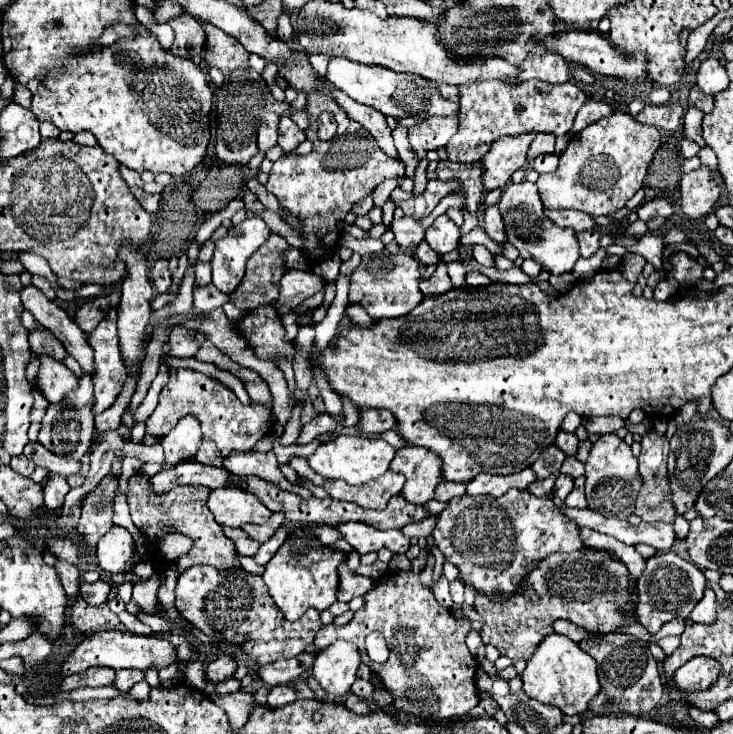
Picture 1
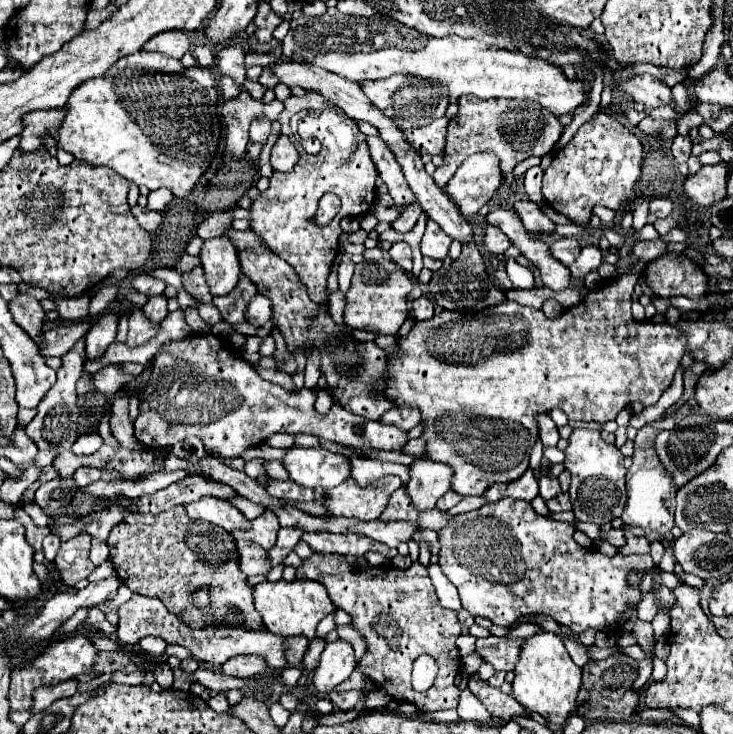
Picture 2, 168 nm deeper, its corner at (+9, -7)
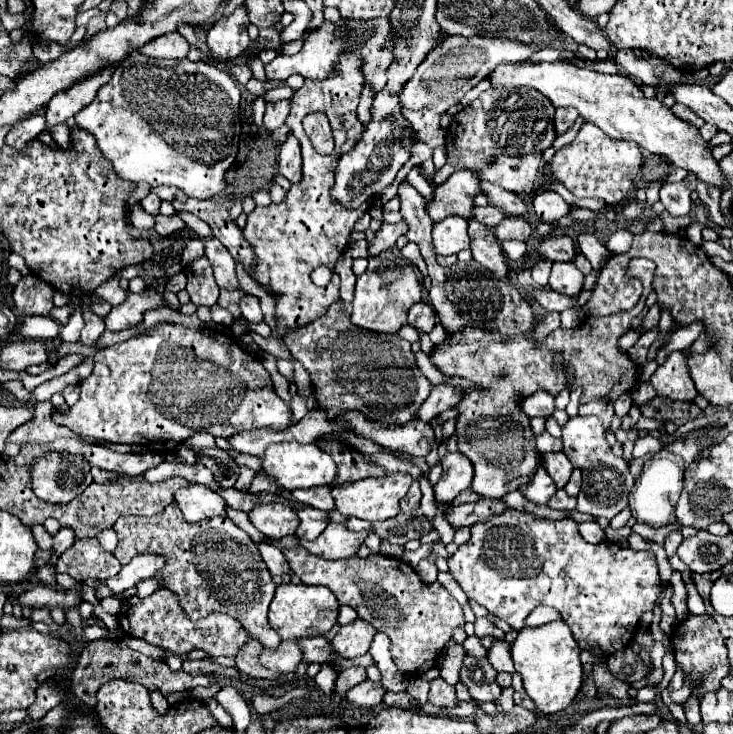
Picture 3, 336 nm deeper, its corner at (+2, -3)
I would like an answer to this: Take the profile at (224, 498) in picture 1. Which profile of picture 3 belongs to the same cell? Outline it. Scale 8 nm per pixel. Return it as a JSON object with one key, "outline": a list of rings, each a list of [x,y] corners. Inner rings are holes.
{"outline":[[[186,485],[174,493],[174,503],[178,503],[184,519],[196,523],[210,519],[214,515],[224,515],[226,501],[206,485]]]}

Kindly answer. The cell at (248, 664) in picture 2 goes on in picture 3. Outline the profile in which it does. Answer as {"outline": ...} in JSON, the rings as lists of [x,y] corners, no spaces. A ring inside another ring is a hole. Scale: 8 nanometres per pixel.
{"outline":[[[282,641],[276,651],[264,651],[260,655],[260,663],[274,673],[294,673],[302,661],[302,649],[296,641]]]}

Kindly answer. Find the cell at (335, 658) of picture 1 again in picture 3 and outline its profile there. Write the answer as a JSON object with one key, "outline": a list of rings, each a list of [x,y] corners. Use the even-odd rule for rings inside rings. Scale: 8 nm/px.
{"outline":[[[356,619],[340,627],[336,637],[332,639],[332,647],[344,659],[354,659],[368,653],[374,635],[376,635],[376,629],[368,621]]]}

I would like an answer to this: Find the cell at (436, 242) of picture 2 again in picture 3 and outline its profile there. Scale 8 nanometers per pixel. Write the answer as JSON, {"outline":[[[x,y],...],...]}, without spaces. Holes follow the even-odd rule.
{"outline":[[[448,215],[434,225],[432,237],[438,255],[458,255],[462,249],[470,247],[468,219],[460,215]]]}

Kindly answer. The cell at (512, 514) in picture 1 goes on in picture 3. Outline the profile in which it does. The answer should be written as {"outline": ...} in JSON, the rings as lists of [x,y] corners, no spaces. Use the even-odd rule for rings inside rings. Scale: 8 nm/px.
{"outline":[[[516,509],[496,515],[496,519],[488,519],[488,523],[478,523],[472,527],[470,541],[458,547],[458,551],[448,559],[448,565],[462,591],[470,599],[484,605],[492,615],[504,619],[514,631],[524,627],[524,619],[534,607],[548,605],[554,607],[570,625],[580,649],[602,651],[604,655],[624,649],[634,639],[640,615],[654,609],[654,601],[660,593],[658,563],[652,551],[634,551],[610,541],[600,545],[584,543],[584,539],[580,539],[576,521],[534,519],[530,513]]]}

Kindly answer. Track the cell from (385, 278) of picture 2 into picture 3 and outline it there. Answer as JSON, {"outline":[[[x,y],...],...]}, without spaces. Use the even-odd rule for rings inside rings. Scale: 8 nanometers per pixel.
{"outline":[[[368,259],[368,269],[356,281],[356,293],[352,301],[350,321],[356,327],[376,333],[398,333],[406,325],[408,309],[422,299],[422,285],[408,261],[402,259]]]}

